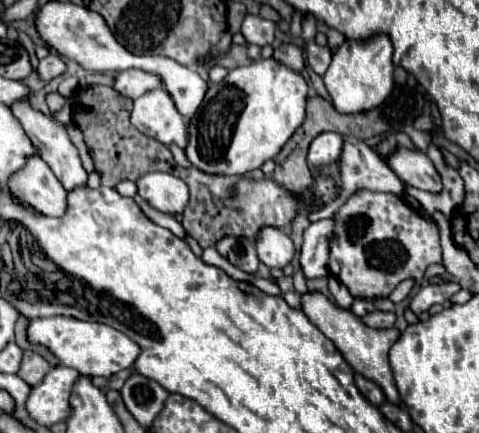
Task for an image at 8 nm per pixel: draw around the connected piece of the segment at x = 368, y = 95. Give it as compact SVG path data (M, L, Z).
M374 35L362 41L346 39L334 53L332 63L324 73L324 85L332 97L336 111L360 113L378 107L392 91L394 63L392 63L392 41L390 37Z

